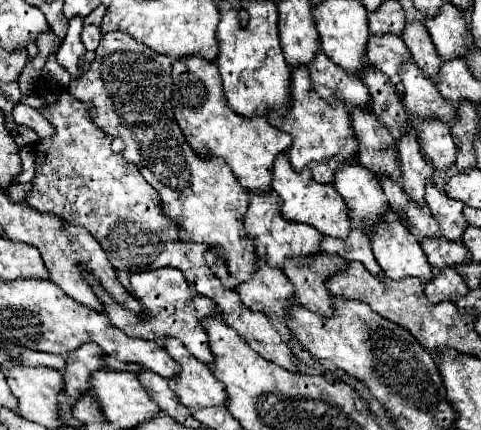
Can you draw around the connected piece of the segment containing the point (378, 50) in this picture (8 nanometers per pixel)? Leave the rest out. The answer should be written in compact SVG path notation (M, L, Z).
M370 35L366 45L366 59L374 69L386 73L394 83L396 91L402 93L398 71L400 71L400 65L410 59L410 51L398 35L382 35L382 37Z

